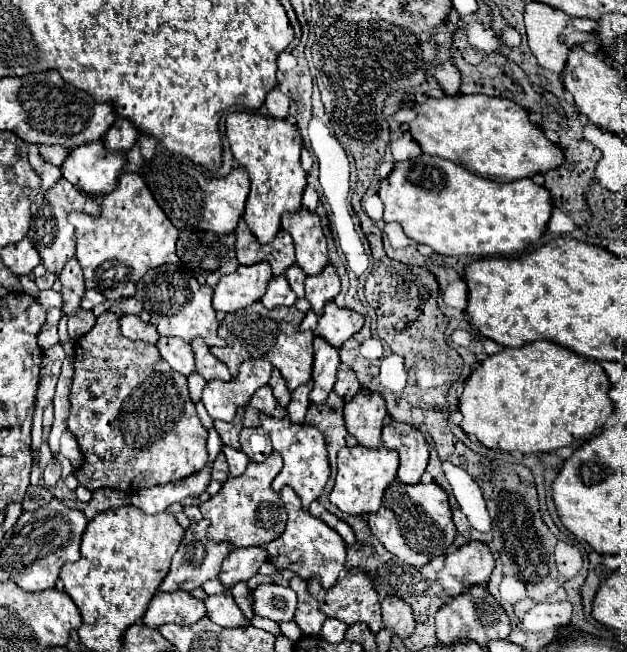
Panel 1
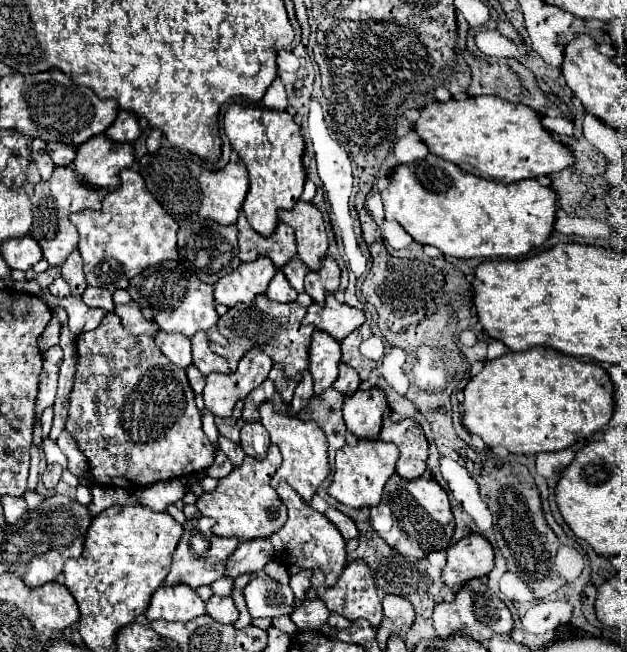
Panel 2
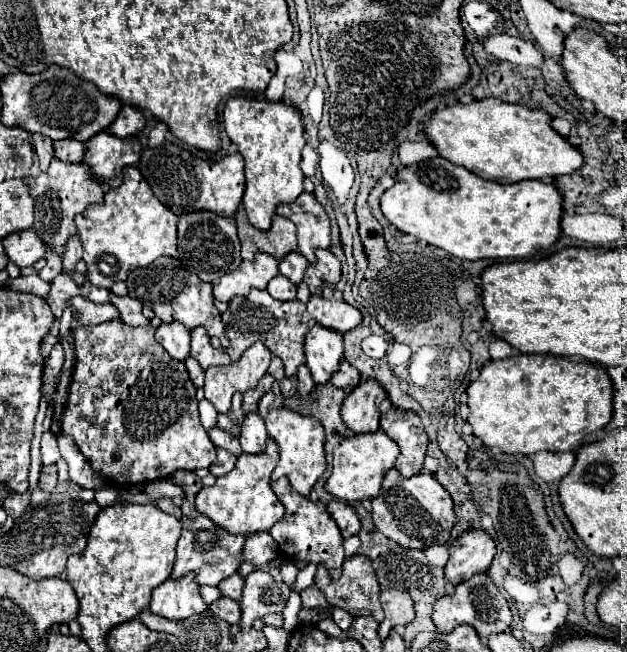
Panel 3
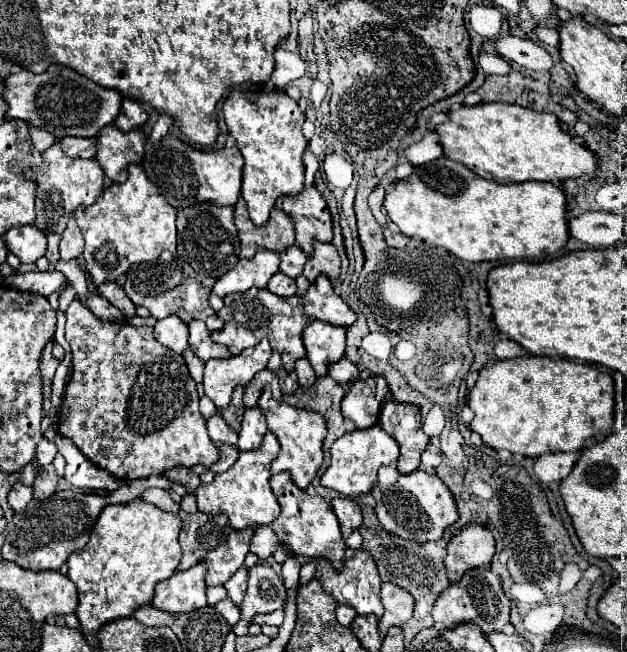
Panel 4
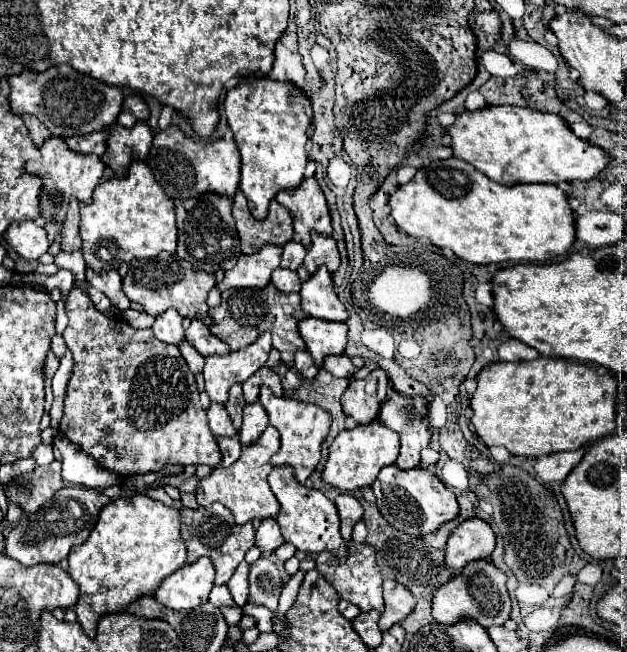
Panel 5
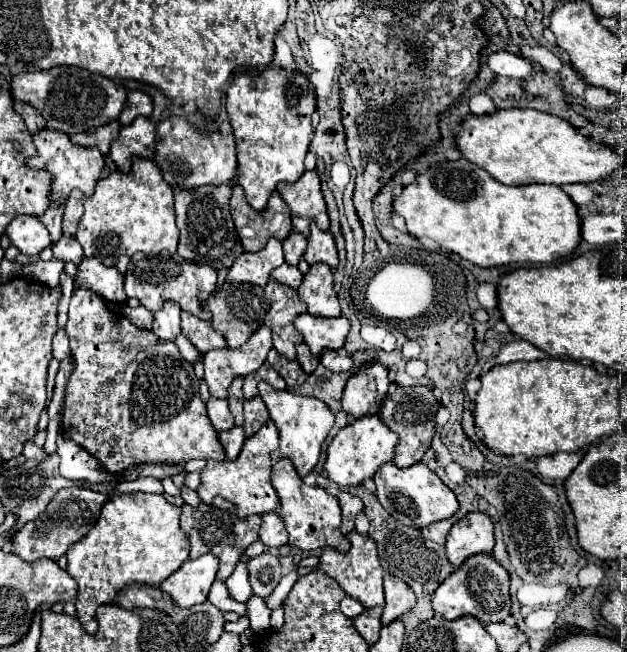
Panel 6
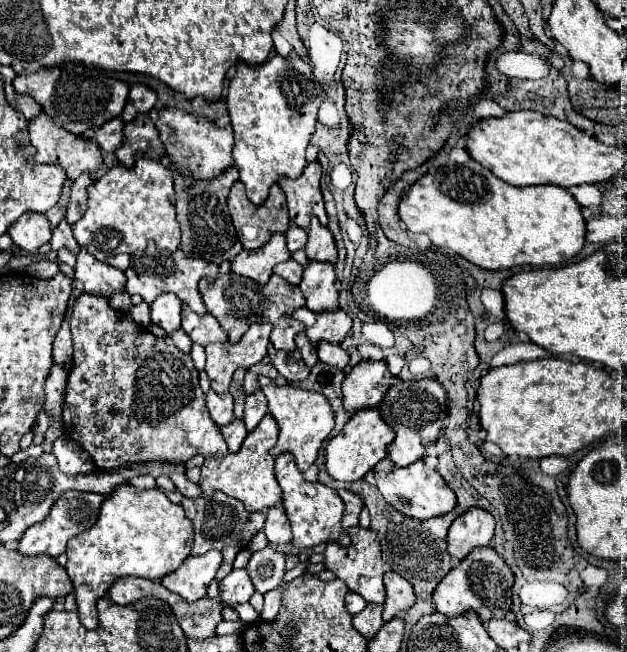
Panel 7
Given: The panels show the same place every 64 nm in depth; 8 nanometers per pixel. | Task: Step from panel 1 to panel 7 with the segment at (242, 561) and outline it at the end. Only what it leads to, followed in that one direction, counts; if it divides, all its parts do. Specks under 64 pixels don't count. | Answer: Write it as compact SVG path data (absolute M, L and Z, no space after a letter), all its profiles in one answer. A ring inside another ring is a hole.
M282 504L268 508L264 532L270 544L284 544L292 540L292 526L288 524L288 516L284 516Z

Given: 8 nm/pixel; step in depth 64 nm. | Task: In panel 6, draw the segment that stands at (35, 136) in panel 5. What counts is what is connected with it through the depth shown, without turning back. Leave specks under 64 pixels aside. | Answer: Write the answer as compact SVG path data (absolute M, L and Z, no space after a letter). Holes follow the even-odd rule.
M14 102L14 110L22 116L22 120L26 122L26 126L28 126L28 130L30 130L32 134L38 132L38 128L46 124L44 118L42 118L42 114L40 114L34 106L30 106L30 104L26 104L26 102Z

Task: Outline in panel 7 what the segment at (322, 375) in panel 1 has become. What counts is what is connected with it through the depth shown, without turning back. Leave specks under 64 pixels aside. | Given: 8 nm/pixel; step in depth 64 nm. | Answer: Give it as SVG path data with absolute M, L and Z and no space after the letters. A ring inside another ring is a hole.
M296 308L294 316L306 328L306 334L314 346L320 340L340 344L352 328L352 318L338 308L338 312L308 312L308 308Z

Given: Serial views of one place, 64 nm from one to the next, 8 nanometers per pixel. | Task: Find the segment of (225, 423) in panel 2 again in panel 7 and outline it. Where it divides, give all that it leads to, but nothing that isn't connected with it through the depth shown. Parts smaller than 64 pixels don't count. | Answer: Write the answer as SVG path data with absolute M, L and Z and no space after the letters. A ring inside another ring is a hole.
M238 368L234 372L234 378L232 378L232 384L230 384L230 392L234 396L234 416L236 418L244 418L244 386L242 386L242 378L244 378L244 368Z

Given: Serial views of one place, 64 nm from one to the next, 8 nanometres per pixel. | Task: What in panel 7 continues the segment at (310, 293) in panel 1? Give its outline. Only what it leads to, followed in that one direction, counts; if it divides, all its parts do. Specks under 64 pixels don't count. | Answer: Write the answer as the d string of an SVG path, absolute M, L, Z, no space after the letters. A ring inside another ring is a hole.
M312 216L312 224L308 230L308 244L306 244L306 256L308 260L318 260L318 262L336 262L338 252L336 244L332 238L332 232L322 226L316 216Z

